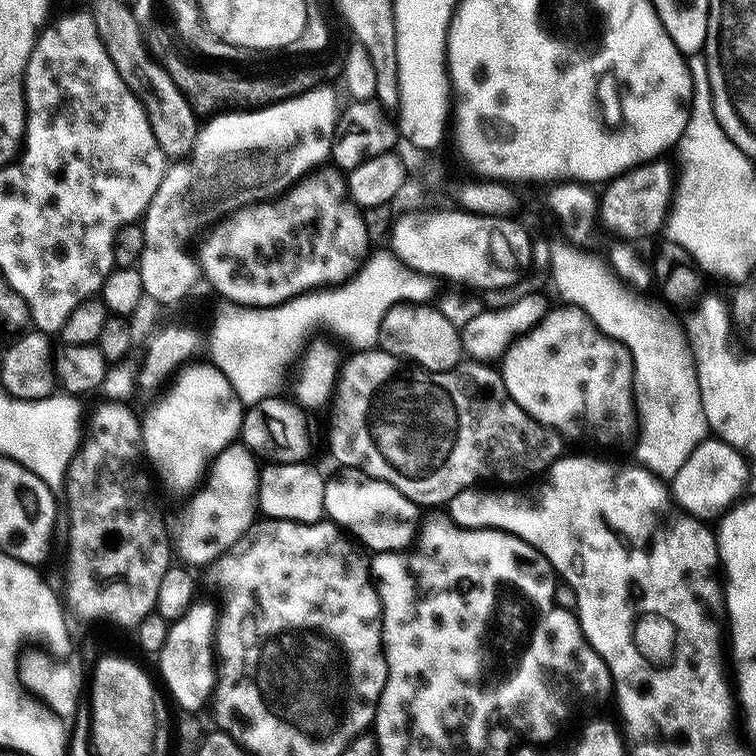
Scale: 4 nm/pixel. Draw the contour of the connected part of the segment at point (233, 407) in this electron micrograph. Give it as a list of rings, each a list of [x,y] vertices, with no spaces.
[[[196,362],[196,370],[190,370],[190,374],[186,374],[186,376],[188,376],[188,378],[174,378],[171,381],[171,385],[166,389],[166,393],[164,394],[166,397],[166,404],[154,402],[145,416],[142,416],[141,445],[145,459],[147,461],[148,459],[150,460],[163,486],[172,494],[186,494],[186,496],[188,496],[200,486],[211,462],[216,459],[217,454],[220,453],[222,449],[227,448],[229,444],[233,443],[239,437],[241,422],[244,420],[246,406],[238,398],[238,394],[234,394],[234,386],[226,386],[226,381],[228,379],[221,374],[219,368],[215,370],[198,370],[198,362]]]

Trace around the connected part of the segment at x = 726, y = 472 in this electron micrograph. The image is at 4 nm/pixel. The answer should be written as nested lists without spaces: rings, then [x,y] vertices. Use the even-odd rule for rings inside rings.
[[[719,438],[701,440],[700,445],[690,454],[690,458],[686,458],[682,462],[678,474],[671,477],[671,499],[689,516],[719,517],[729,505],[739,499],[737,496],[748,476],[748,464],[744,460],[747,460],[745,453],[730,447],[724,440]]]

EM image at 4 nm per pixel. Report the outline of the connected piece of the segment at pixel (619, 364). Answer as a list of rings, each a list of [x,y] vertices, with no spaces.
[[[571,306],[559,307],[560,308],[553,307],[528,331],[527,336],[521,336],[520,339],[515,340],[515,342],[509,346],[508,351],[504,353],[502,357],[502,365],[504,364],[504,368],[502,367],[502,375],[506,390],[510,390],[510,398],[514,398],[514,402],[518,402],[518,406],[522,406],[522,410],[526,410],[528,416],[533,416],[539,424],[555,432],[557,436],[563,438],[565,441],[577,440],[580,444],[596,443],[600,448],[606,447],[607,444],[612,448],[616,448],[619,444],[626,443],[628,439],[631,441],[638,432],[636,394],[632,390],[632,374],[634,369],[632,367],[631,354],[625,350],[623,344],[610,339],[605,332],[600,332],[596,323],[592,321],[581,308]]]

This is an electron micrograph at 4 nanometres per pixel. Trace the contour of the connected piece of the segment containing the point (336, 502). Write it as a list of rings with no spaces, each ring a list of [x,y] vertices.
[[[348,474],[345,480],[329,479],[325,483],[325,517],[337,528],[355,537],[357,541],[360,539],[366,547],[372,548],[373,553],[396,552],[405,549],[413,539],[414,527],[418,522],[417,505],[385,480],[364,478],[359,484],[355,478],[357,479],[355,475]]]

